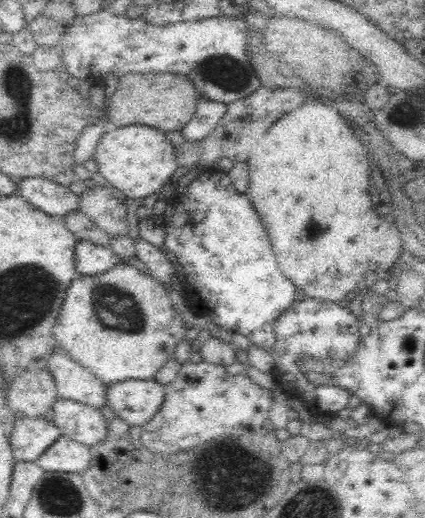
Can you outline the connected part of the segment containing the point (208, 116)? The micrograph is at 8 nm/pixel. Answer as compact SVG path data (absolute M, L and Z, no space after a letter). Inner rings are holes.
M196 95L196 111L192 115L192 119L181 130L185 140L201 143L204 139L207 139L208 135L218 125L226 108L226 103L210 101L205 99L205 97Z

